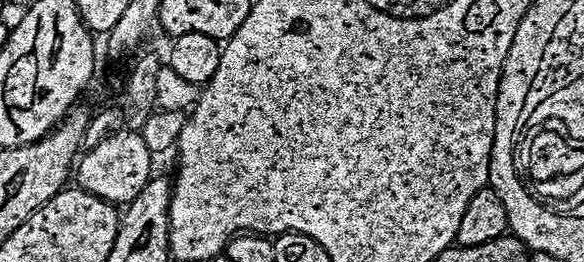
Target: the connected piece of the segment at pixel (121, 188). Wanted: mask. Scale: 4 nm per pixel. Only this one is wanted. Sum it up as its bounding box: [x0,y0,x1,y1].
[77,129,152,205]

